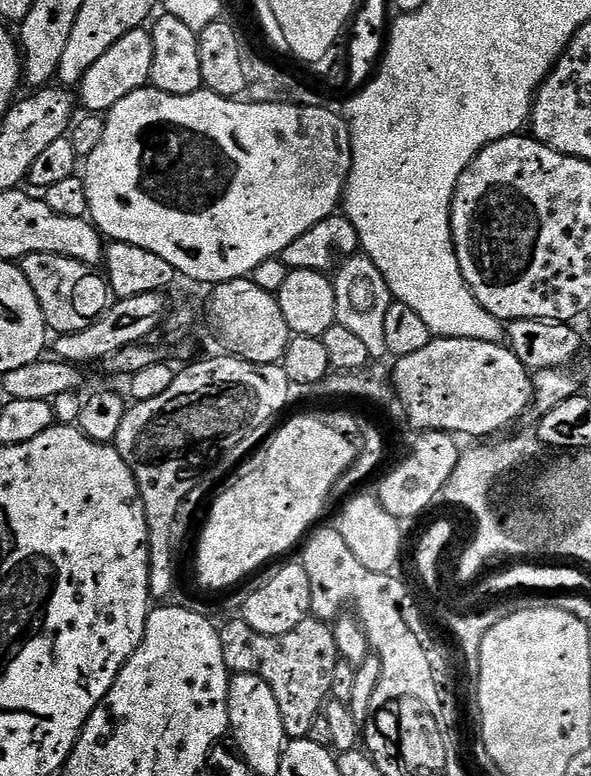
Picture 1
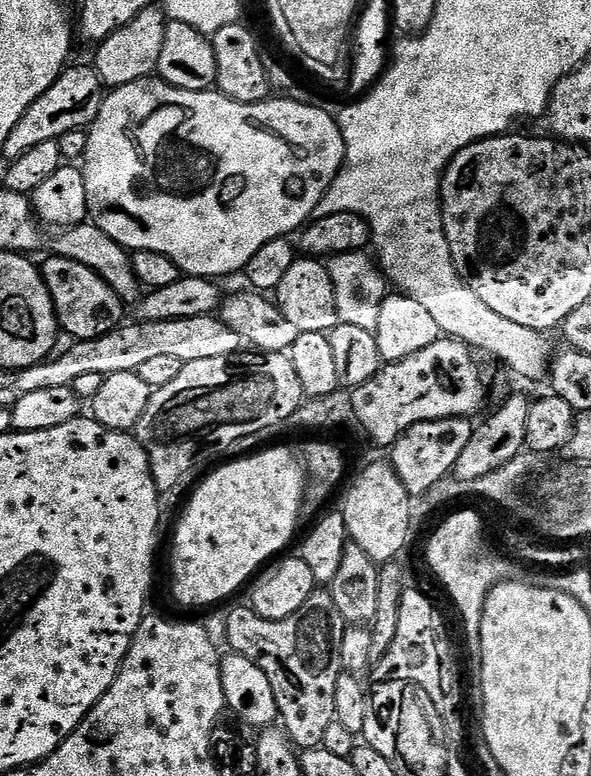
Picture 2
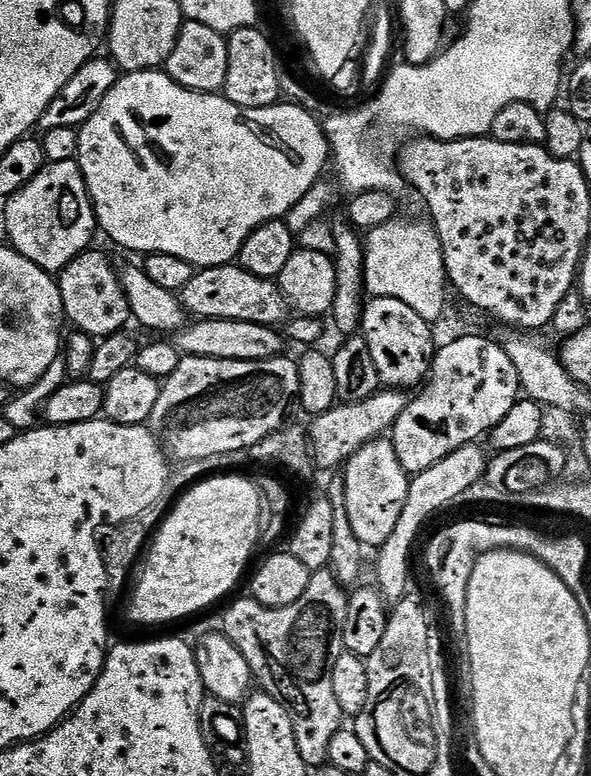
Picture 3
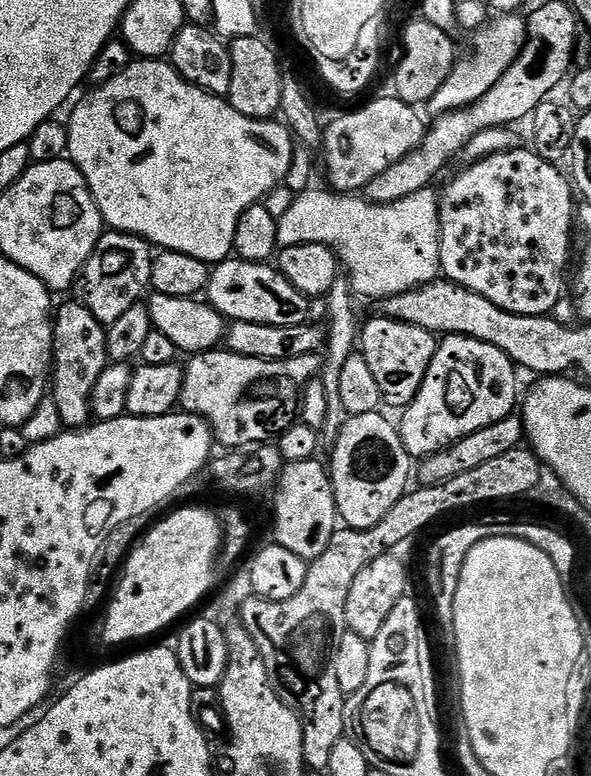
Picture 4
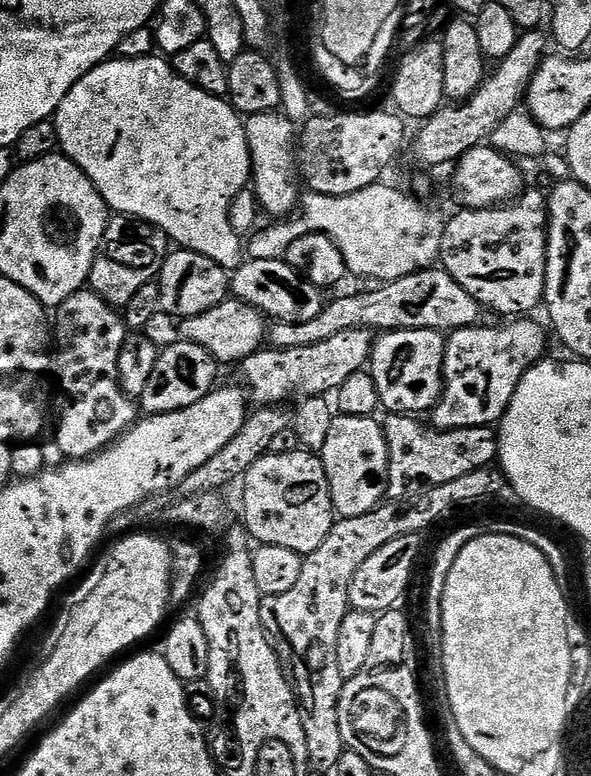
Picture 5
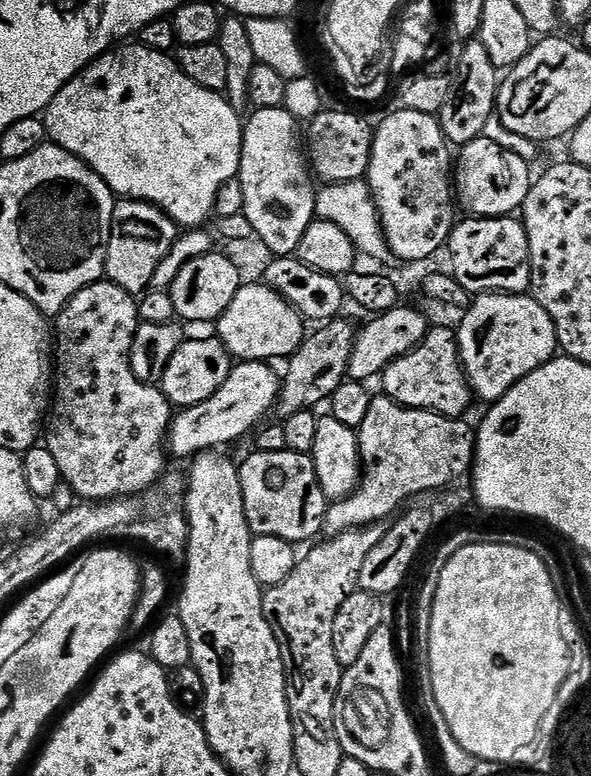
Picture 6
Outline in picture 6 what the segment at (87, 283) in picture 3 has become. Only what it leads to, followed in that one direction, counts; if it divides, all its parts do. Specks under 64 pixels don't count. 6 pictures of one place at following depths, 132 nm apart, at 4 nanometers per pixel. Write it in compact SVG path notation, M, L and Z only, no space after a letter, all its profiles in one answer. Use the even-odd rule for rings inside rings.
M117 199L112 219L112 237L104 263L107 279L122 286L127 292L140 294L151 285L158 262L170 254L170 246L178 238L178 225L147 200Z

